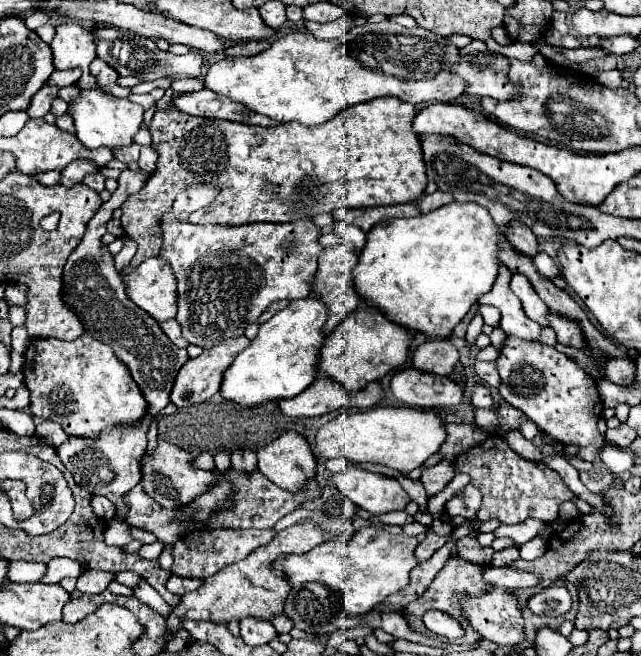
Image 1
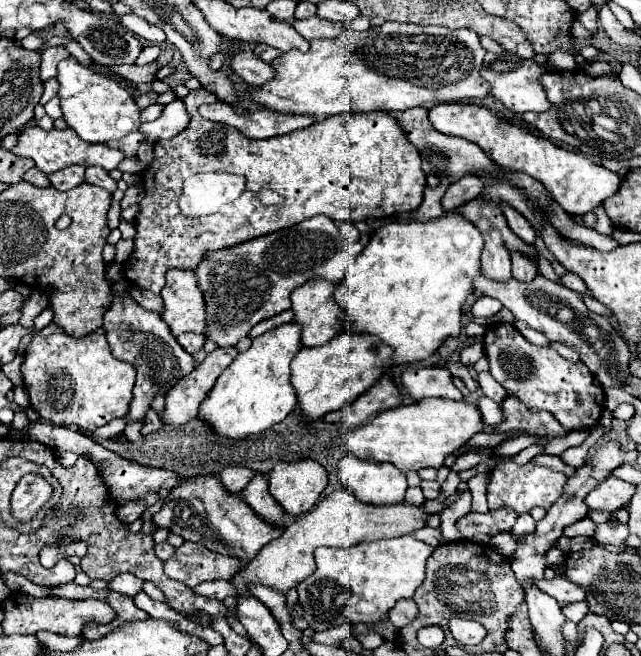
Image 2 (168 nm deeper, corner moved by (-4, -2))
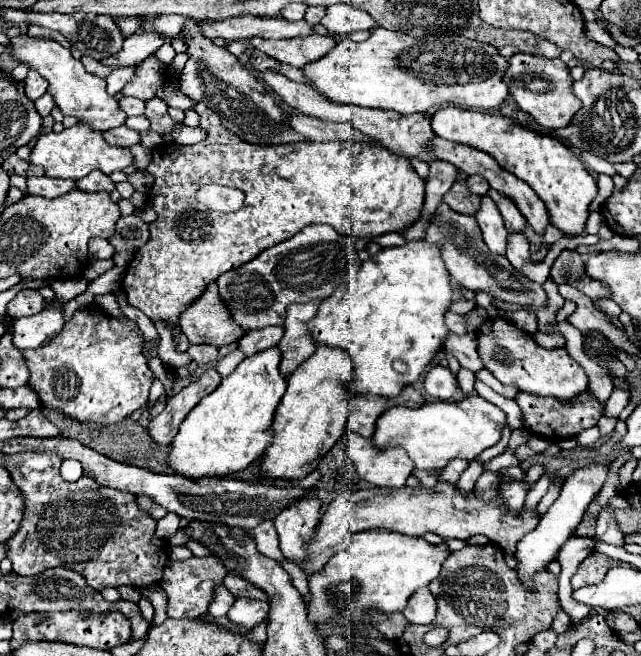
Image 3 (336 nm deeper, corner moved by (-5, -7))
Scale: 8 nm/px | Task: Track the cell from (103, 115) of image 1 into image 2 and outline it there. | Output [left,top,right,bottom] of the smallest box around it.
[55,57,141,143]

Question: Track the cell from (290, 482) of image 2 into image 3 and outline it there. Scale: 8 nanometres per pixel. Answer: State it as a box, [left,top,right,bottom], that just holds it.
[274,496,322,562]

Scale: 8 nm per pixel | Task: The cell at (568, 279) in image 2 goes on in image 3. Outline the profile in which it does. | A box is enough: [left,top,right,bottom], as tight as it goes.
[592,300,620,316]

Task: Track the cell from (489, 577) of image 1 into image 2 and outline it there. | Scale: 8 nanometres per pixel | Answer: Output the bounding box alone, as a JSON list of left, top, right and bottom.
[537,575,587,605]

